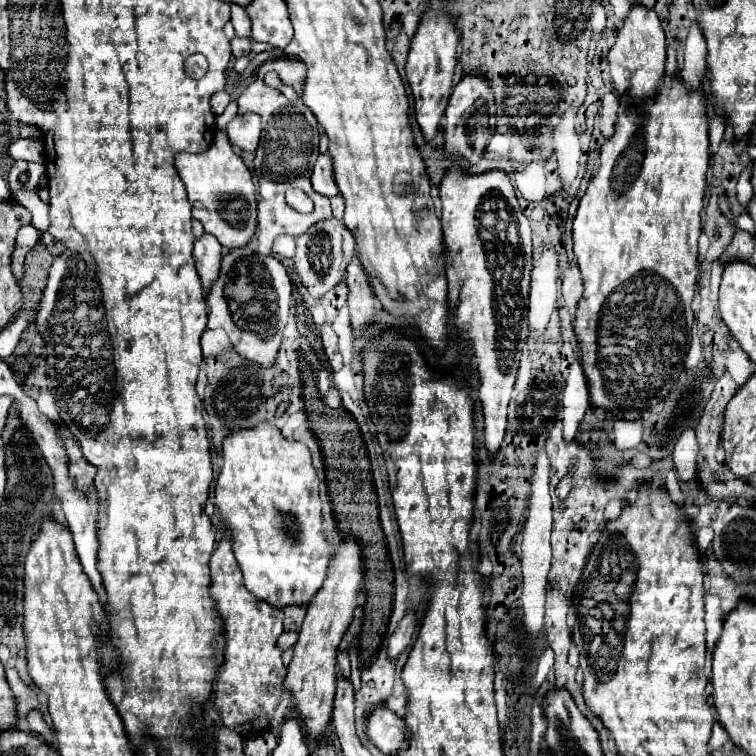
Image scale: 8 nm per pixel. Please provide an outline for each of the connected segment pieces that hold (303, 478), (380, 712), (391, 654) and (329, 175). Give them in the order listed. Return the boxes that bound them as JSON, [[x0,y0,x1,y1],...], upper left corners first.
[[216,422,330,606],[366,706,408,754],[388,612,414,660],[312,154,338,198]]

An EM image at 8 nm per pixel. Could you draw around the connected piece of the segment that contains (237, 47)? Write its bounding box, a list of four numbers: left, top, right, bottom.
[230,38,252,58]

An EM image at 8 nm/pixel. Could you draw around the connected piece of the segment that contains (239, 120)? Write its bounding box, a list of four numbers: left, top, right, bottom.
[226,114,261,152]

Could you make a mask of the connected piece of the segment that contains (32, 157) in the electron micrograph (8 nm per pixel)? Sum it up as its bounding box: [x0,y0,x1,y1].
[8,138,46,162]

